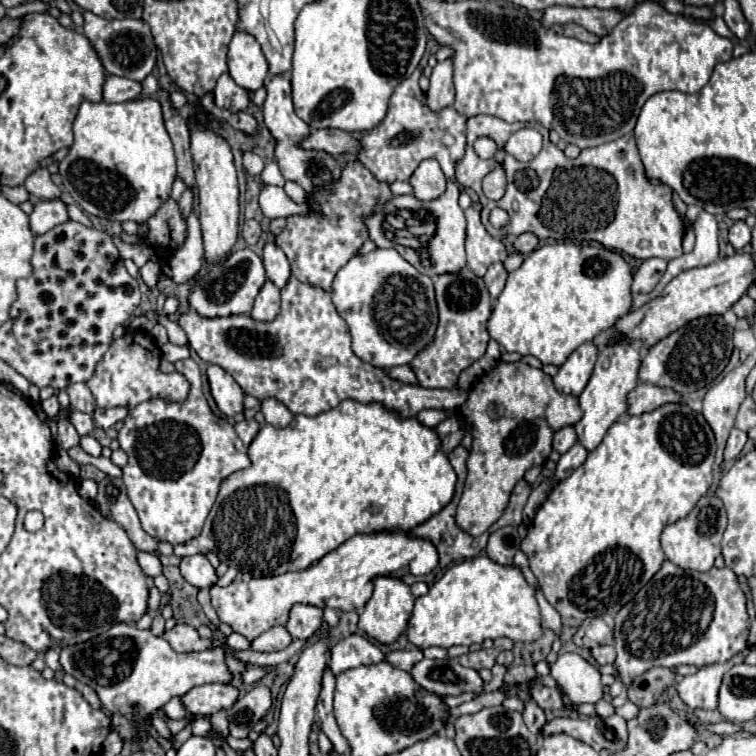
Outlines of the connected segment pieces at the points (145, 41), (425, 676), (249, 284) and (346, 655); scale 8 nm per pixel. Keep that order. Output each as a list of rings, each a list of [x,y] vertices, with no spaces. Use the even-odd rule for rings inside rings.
[[[88,11],[84,13],[84,19],[86,19],[86,37],[92,41],[92,45],[100,53],[106,73],[134,79],[134,81],[142,81],[146,75],[150,75],[150,71],[156,65],[158,51],[152,41],[152,33],[150,33],[148,23],[144,23],[140,19],[108,21],[108,19],[98,17],[94,13],[88,13]]]
[[[422,659],[410,675],[418,685],[422,685],[428,691],[434,691],[442,697],[448,695],[458,695],[464,691],[474,691],[478,693],[484,685],[480,679],[478,671],[462,667],[456,659],[452,661],[432,661],[432,659]]]
[[[248,247],[236,249],[230,253],[230,257],[224,263],[210,265],[196,277],[194,291],[190,295],[190,307],[202,317],[226,317],[226,315],[250,313],[254,299],[266,281],[268,279],[266,279],[262,259]]]
[[[350,635],[338,641],[330,653],[332,653],[330,671],[334,675],[340,675],[342,671],[356,669],[362,665],[374,665],[386,661],[386,655],[380,651],[380,647],[376,647],[362,635]]]

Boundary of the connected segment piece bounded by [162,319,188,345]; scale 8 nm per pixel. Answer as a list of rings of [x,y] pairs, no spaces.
[[[164,319],[162,323],[164,323],[164,327],[168,329],[168,339],[170,339],[170,343],[176,343],[176,345],[186,345],[186,343],[188,343],[188,337],[186,337],[184,329],[182,329],[178,323],[172,323],[172,321],[168,321],[168,319]]]

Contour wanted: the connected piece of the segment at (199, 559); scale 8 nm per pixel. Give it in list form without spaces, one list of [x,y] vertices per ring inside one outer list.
[[[192,555],[192,557],[184,557],[180,563],[180,573],[182,577],[198,587],[198,589],[210,589],[216,585],[216,581],[220,579],[216,569],[210,565],[210,561],[206,559],[206,555]]]

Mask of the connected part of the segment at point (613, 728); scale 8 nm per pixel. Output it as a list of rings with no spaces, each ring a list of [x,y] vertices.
[[[612,715],[608,719],[602,717],[560,717],[546,723],[544,733],[568,733],[574,739],[590,745],[596,751],[608,749],[610,753],[622,751],[628,745],[628,729],[626,719],[620,715]]]

